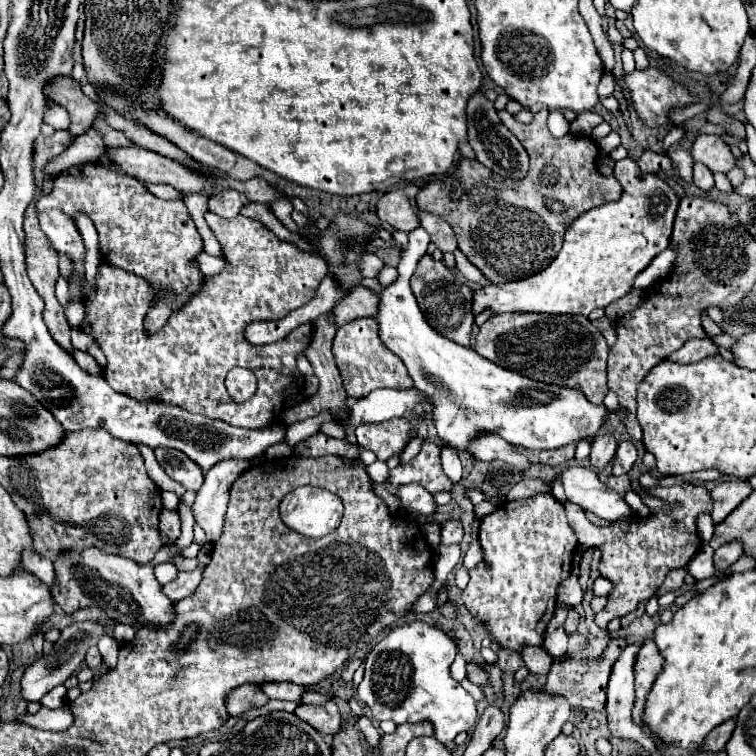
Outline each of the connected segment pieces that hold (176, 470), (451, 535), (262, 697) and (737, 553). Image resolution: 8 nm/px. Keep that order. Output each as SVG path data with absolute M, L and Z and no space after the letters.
M156 448L154 454L156 454L158 464L164 468L164 472L170 478L180 482L186 490L198 492L198 488L202 486L202 480L204 480L204 474L198 464L194 464L186 454L174 452L172 448Z
M450 520L446 524L442 524L442 530L440 530L440 542L442 544L460 544L462 542L462 536L464 536L464 528L462 528L462 522L460 520Z
M244 684L234 688L226 698L226 708L230 716L240 716L250 708L262 708L268 702L268 696L262 692L260 686Z
M734 540L734 542L722 546L722 548L718 548L718 550L714 552L714 568L716 568L716 570L726 570L726 568L730 568L740 556L742 556L742 544L740 544L738 540Z

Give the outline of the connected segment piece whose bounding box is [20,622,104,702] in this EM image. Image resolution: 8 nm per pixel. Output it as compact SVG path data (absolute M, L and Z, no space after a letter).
M76 622L68 628L62 630L62 636L58 638L58 642L54 644L52 652L46 656L40 656L32 666L26 668L22 680L20 680L20 696L26 702L40 702L40 698L50 692L54 686L64 684L64 680L84 662L84 654L86 648L96 646L96 642L100 640L100 636L104 636L104 628L96 622Z

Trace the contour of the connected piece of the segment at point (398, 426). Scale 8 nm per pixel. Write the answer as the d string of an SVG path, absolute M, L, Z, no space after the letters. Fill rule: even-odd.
M384 420L378 424L360 424L356 428L358 444L364 450L372 450L378 460L388 460L390 456L404 450L410 440L410 422L402 420Z

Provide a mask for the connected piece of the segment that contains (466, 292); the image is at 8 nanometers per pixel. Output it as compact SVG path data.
M426 254L422 256L422 260L418 260L418 268L410 278L410 288L418 300L418 306L422 306L422 314L430 326L434 326L440 334L462 346L470 344L474 314L472 314L472 286L466 280L456 276L442 262L436 262L430 254Z

